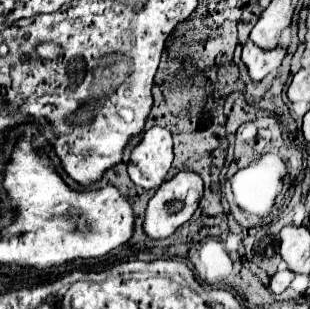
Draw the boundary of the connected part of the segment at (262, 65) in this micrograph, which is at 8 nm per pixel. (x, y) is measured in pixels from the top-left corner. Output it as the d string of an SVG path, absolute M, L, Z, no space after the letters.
M246 41L242 51L242 61L248 67L248 73L254 81L262 81L268 73L276 71L282 65L282 59L286 55L286 47L274 47L274 49L260 49L254 47L252 41Z

